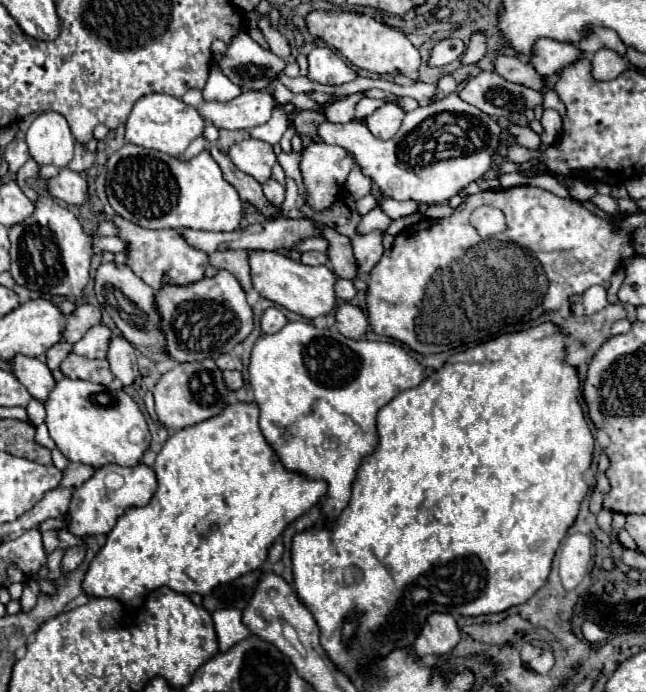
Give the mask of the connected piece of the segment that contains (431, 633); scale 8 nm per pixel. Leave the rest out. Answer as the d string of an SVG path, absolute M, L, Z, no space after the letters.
M433 613L423 625L413 649L417 657L425 655L447 655L461 639L455 619L449 613Z

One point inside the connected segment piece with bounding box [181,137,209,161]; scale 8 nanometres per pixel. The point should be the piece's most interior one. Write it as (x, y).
(199, 144)

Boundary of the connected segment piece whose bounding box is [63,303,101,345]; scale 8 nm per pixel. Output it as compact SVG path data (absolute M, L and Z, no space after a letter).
M83 303L67 317L67 325L63 329L63 341L73 345L75 341L79 341L85 335L87 329L91 329L93 325L99 325L99 323L101 323L99 309L89 303Z

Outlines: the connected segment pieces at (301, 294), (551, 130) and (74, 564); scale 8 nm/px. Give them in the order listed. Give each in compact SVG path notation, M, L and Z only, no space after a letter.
M277 251L251 253L249 263L251 263L251 277L253 277L255 291L261 297L265 297L277 305L281 305L305 319L311 319L311 321L317 317L329 315L337 307L337 297L335 297L335 289L333 289L337 277L327 265L309 267L309 265L293 261L287 255L277 253Z
M545 109L543 117L541 117L541 125L545 129L545 133L541 135L541 141L543 141L543 147L547 149L559 139L561 127L563 127L563 119L561 119L561 115L555 109Z
M69 547L61 559L61 569L63 573L69 573L73 569L77 569L85 559L85 549L75 549L75 547Z

